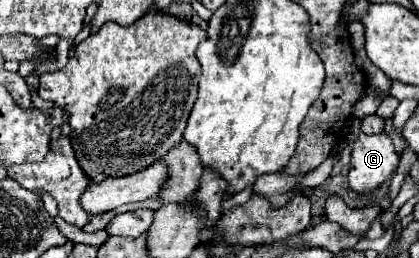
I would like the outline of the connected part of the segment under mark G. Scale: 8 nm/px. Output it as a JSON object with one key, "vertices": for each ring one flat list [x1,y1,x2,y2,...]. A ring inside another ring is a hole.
{"vertices":[[359,128,353,129,356,131,352,131,353,156,347,180,353,192,369,194,393,176,399,166,399,154,387,134,367,136]]}

